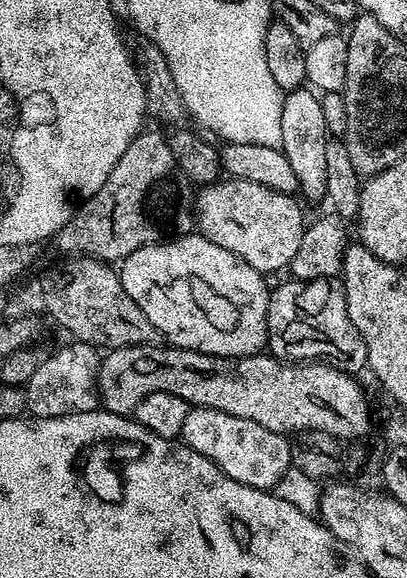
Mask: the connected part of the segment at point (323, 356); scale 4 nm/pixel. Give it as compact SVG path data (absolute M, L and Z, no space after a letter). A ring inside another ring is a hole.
M318 278L312 282L301 282L298 280L286 280L279 287L270 291L267 304L275 304L275 312L267 312L267 334L273 334L273 349L270 353L274 357L292 362L301 362L304 364L322 364L325 366L333 366L336 370L346 370L348 372L359 372L355 370L364 369L367 366L367 349L365 348L365 340L357 332L357 328L353 328L353 320L349 320L349 308L347 307L347 297L343 291L342 281L335 278Z

